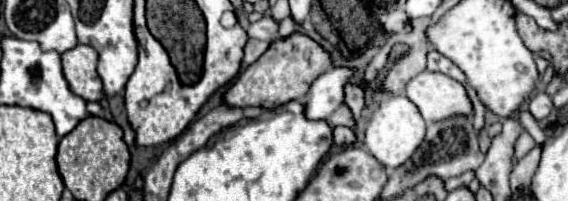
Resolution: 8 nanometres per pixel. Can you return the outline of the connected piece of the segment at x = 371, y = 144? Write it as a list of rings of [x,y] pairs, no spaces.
[[[404,95],[386,97],[372,111],[372,117],[366,127],[364,147],[368,149],[370,155],[376,157],[378,163],[382,163],[384,167],[396,169],[396,167],[404,165],[414,155],[414,151],[422,145],[424,135],[426,135],[426,123],[422,119],[418,107]]]

